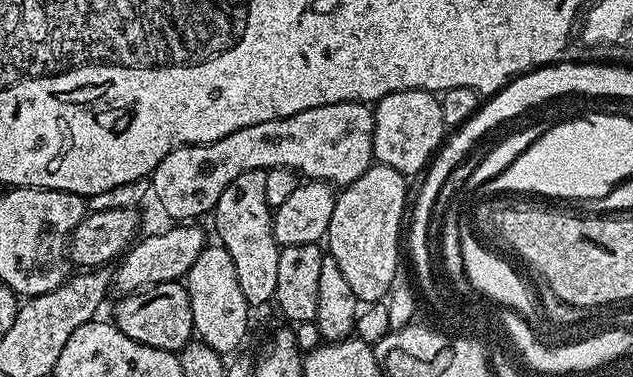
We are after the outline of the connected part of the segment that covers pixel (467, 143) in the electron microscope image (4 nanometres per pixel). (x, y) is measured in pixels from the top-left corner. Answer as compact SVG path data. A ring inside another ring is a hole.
M554 62L548 69L541 71L538 75L532 75L517 81L515 85L511 85L503 95L492 94L477 113L467 120L461 126L458 126L446 139L442 142L441 148L434 154L430 165L435 168L435 171L426 170L425 177L433 177L435 181L435 193L442 196L447 179L452 175L453 171L464 161L469 151L474 147L475 143L491 129L498 127L499 123L512 122L519 109L525 109L527 105L533 103L537 108L544 106L545 103L563 95L567 97L577 97L577 85L581 85L581 81L577 81L577 77L581 77L581 73L585 73L584 62Z

